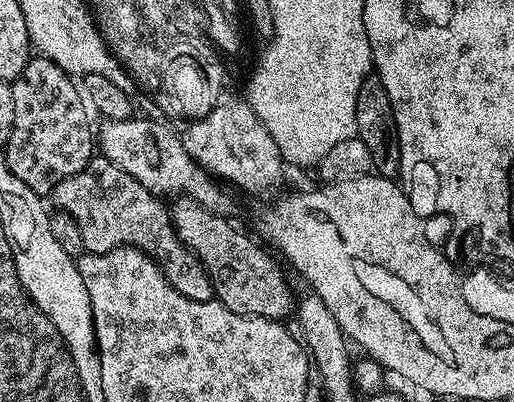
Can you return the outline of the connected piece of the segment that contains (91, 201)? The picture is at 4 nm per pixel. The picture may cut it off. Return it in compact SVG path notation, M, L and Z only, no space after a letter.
M92 158L90 163L73 173L73 177L65 177L65 181L57 184L49 199L75 222L84 252L100 255L118 247L135 247L155 260L173 289L189 297L189 301L210 303L216 298L202 261L175 234L168 204L163 204L164 200L156 192L129 177L129 173L117 169L117 165L107 159Z

